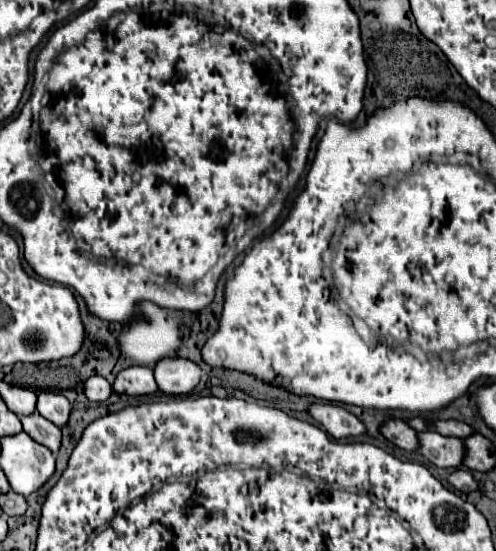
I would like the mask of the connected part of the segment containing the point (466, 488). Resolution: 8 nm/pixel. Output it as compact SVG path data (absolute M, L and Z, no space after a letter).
M458 468L458 470L454 470L454 472L450 474L448 482L450 482L454 488L458 488L460 492L464 492L464 494L474 492L474 490L478 488L478 484L476 484L472 472L466 470L466 468Z

